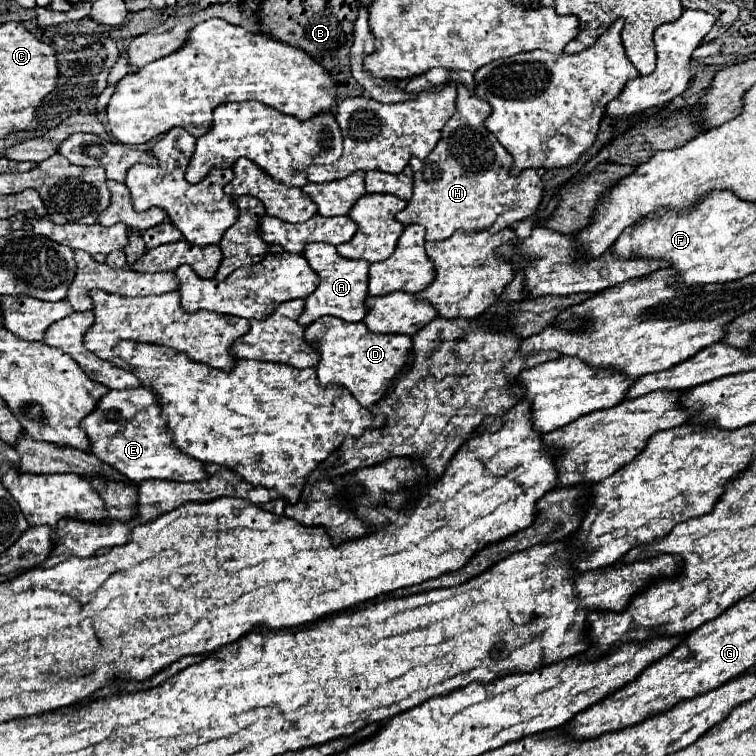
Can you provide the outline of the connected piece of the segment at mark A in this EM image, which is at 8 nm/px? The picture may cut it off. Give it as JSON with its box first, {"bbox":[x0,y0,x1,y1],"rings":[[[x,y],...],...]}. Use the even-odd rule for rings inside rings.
{"bbox":[299,242,369,328],"rings":[[[315,242],[305,246],[303,256],[307,258],[309,266],[319,276],[319,286],[305,298],[305,310],[299,316],[299,324],[305,328],[321,316],[337,316],[347,322],[361,322],[365,316],[365,298],[367,298],[367,280],[369,280],[369,262],[365,260],[345,260],[337,254],[333,244]]]}

